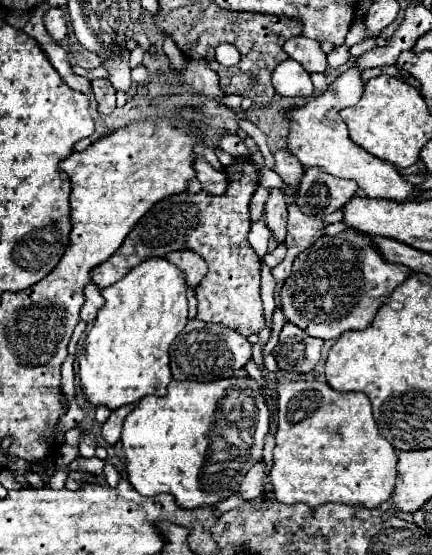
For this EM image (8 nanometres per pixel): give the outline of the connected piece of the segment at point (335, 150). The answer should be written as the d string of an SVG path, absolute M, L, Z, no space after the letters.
M352 67L346 73L342 73L320 97L312 99L302 109L294 109L288 113L290 121L290 133L286 137L286 149L302 163L304 169L318 167L334 177L340 179L352 179L358 183L358 187L366 193L366 197L376 199L392 199L392 201L404 201L414 195L414 187L402 179L402 175L386 161L380 161L378 157L372 157L368 151L358 147L348 137L346 123L338 117L340 109L350 107L352 103L360 101L362 85L360 79L362 71Z

